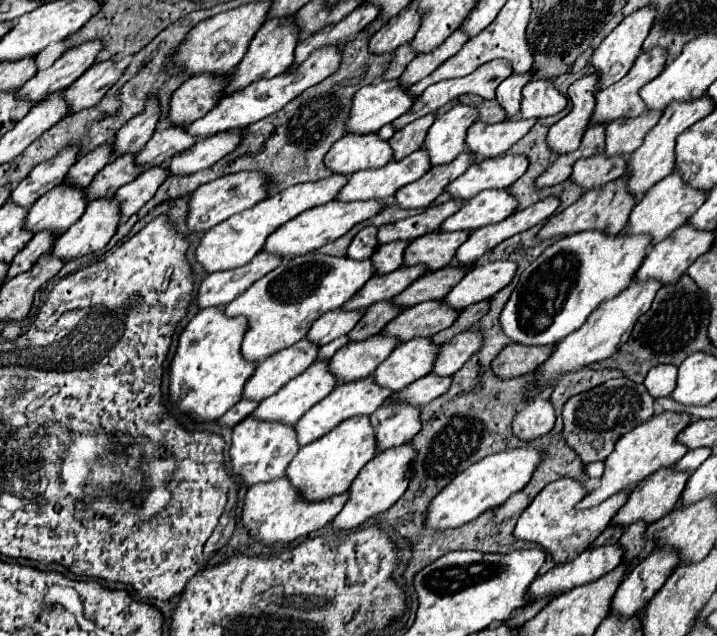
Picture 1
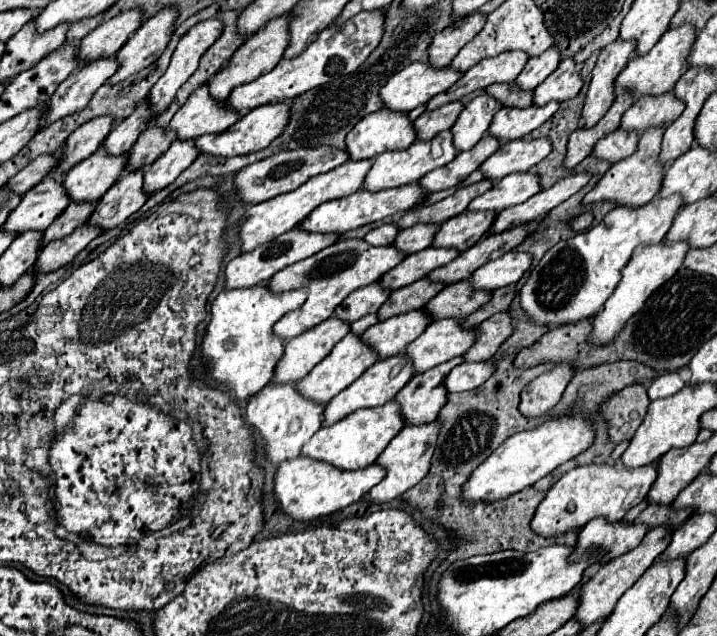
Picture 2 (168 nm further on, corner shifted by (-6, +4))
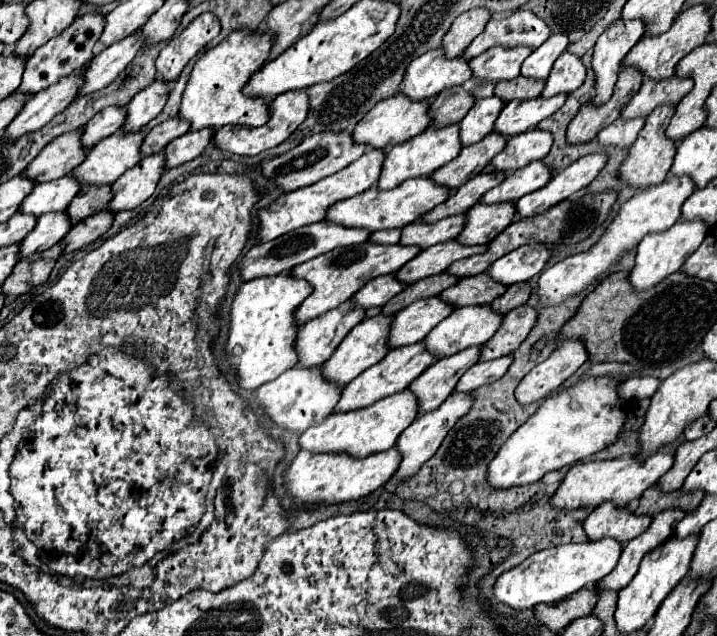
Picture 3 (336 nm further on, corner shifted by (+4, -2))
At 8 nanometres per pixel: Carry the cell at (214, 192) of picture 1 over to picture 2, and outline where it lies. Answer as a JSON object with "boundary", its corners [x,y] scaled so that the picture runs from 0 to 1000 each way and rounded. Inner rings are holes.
{"boundary":[[[444,230],[444,233],[416,233],[416,236],[393,236],[377,248],[368,248],[363,255],[354,255],[343,264],[338,264],[329,280],[326,289],[332,296],[332,305],[338,308],[338,314],[343,321],[360,321],[368,314],[377,314],[388,305],[399,305],[413,299],[416,292],[421,292],[424,286],[430,286],[435,277],[444,277],[449,270],[460,270],[469,261],[480,258],[483,252],[488,252],[488,242],[483,236],[471,236],[466,230]]]}

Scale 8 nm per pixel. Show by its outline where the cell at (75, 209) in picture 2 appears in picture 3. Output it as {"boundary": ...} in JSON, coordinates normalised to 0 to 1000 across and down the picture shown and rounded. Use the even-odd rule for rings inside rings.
{"boundary":[[[117,292],[123,299],[112,299],[103,314],[98,318],[98,324],[92,327],[92,340],[100,352],[123,343],[123,340],[131,340],[134,333],[145,330],[148,327],[148,318],[153,311],[153,292]]]}

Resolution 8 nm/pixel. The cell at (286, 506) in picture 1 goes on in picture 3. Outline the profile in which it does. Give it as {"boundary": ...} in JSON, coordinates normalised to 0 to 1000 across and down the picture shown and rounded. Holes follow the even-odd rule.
{"boundary":[[[544,704],[530,714],[516,714],[505,723],[477,717],[477,714],[432,714],[418,708],[413,720],[396,739],[396,767],[399,774],[424,792],[471,792],[485,786],[499,786],[533,761],[552,742],[558,730],[558,714],[552,704]]]}

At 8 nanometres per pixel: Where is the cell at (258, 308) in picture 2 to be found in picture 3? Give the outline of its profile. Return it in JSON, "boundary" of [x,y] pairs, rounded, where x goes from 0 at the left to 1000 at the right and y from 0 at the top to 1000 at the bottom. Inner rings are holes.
{"boundary":[[[402,431],[346,440],[332,453],[321,484],[312,557],[318,560],[318,575],[329,585],[335,613],[357,613],[413,572],[410,531],[416,516],[410,509],[410,487],[432,459],[435,450],[427,440],[413,440]]]}

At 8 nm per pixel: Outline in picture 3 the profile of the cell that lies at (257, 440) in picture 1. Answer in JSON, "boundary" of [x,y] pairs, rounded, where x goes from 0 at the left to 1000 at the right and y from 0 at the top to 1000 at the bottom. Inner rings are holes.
{"boundary":[[[404,579],[391,594],[365,604],[357,613],[357,626],[382,670],[421,682],[463,648],[463,642],[474,629],[474,610],[455,601],[446,591],[446,579]]]}

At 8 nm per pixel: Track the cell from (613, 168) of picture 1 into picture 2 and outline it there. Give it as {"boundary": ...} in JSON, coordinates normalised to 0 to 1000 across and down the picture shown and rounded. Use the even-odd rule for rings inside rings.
{"boundary":[[[856,204],[854,211],[842,214],[826,236],[826,242],[831,248],[840,248],[840,252],[848,252],[848,255],[862,255],[879,242],[884,242],[890,230],[890,208],[879,204]]]}

